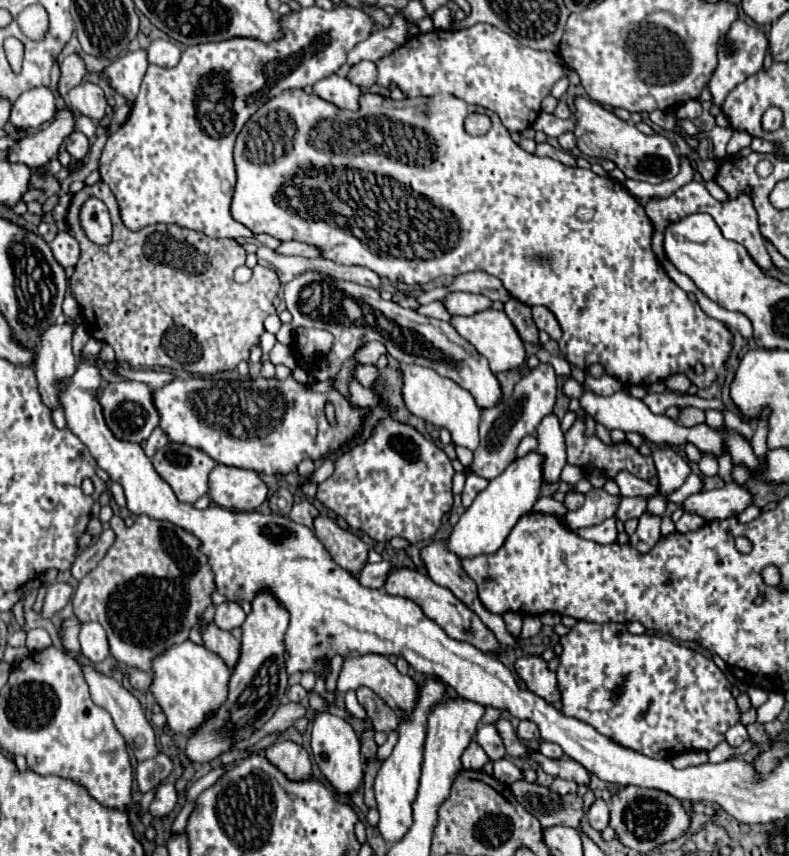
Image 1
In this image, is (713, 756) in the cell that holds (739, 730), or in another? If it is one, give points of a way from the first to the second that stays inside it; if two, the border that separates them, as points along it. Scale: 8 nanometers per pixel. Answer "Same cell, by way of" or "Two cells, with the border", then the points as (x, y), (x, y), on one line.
Two cells, with the border (725, 740), (730, 747), (736, 748), (740, 747), (749, 738)

